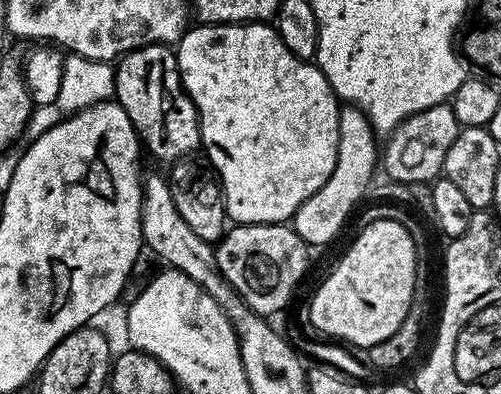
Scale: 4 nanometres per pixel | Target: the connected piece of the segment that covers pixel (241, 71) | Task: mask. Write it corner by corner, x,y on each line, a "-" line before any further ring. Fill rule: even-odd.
241,22
239,24
196,24
185,30
175,47
177,67
180,70
181,84
185,92
196,105
200,117
200,140
203,153
212,162
212,168
218,175
224,196
224,208
227,217
236,224
260,226
264,222
284,224
292,218
299,206
314,192
318,192
330,174
334,172
335,160
339,152
339,116
342,109
335,92
330,88
326,76
320,67
311,61
304,61
290,52
282,42
279,32
271,25
262,22

